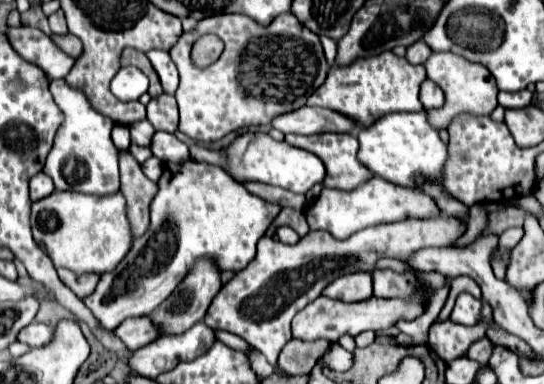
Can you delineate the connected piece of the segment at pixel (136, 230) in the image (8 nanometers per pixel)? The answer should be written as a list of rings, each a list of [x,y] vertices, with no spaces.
[[[129,149],[119,151],[121,169],[121,193],[127,201],[127,221],[131,225],[131,235],[139,237],[149,229],[149,205],[159,191],[157,183],[145,177],[137,159]]]

